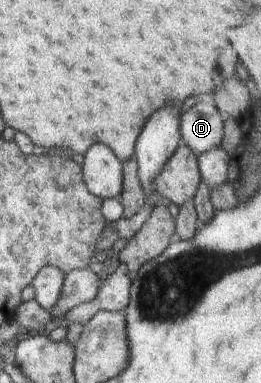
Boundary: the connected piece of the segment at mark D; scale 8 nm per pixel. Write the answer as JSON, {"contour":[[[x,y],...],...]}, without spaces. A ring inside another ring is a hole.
{"contour":[[[210,100],[193,105],[179,117],[181,141],[197,157],[221,145],[224,118]]]}

